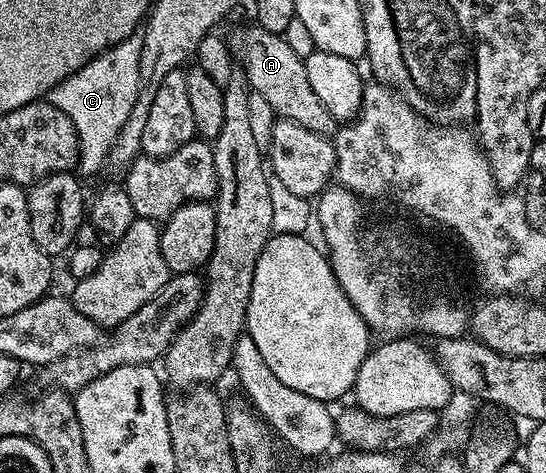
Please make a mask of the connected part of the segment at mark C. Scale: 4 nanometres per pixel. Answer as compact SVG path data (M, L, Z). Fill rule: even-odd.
M141 36L123 40L92 58L86 66L79 68L79 72L67 76L67 80L60 82L47 95L47 101L75 124L79 136L77 160L82 175L97 174L101 165L104 167L108 163L111 144L115 144L119 130L127 124L127 116L131 116L131 108L135 108L141 88L139 60L142 52Z

